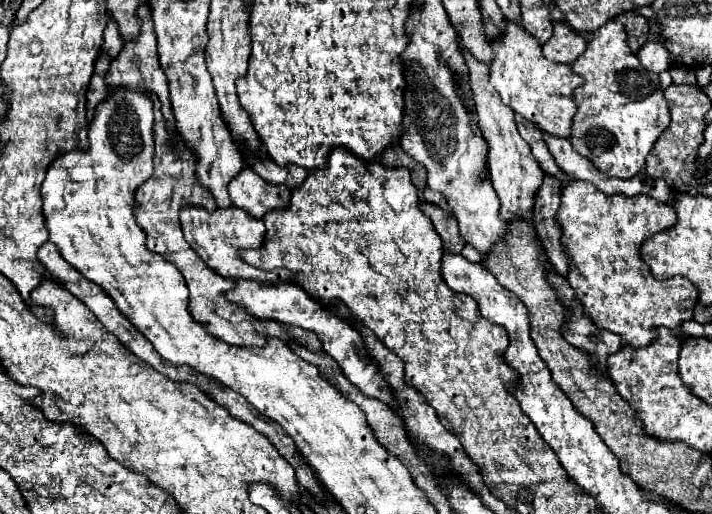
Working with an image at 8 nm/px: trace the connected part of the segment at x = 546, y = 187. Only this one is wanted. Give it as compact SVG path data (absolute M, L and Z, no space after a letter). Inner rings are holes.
M545 175L545 181L535 197L535 229L541 245L547 251L547 257L555 271L563 277L569 273L569 257L561 245L561 227L557 225L557 209L561 205L561 181Z

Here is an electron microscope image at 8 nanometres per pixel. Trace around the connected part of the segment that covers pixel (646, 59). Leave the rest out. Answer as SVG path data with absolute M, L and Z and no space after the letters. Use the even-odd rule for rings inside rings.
M649 41L639 53L639 61L653 73L663 73L669 69L669 51L659 41Z

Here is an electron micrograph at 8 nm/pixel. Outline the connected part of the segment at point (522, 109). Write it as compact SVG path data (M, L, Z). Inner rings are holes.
M507 21L505 35L499 41L493 41L491 47L495 51L495 59L491 63L489 81L501 95L503 103L509 105L517 115L535 123L541 131L555 137L569 139L571 121L577 113L573 93L577 87L585 83L583 77L573 73L569 65L559 65L543 59L541 47L535 41L535 37L531 37L519 25L509 25L509 21Z

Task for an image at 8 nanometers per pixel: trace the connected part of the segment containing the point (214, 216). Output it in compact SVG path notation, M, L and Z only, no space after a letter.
M183 207L181 209L181 227L183 227L183 233L185 233L185 239L187 239L187 243L191 245L191 249L201 257L201 261L209 267L209 269L213 269L217 275L221 275L221 277L225 277L225 279L247 279L247 281L259 281L259 283L295 283L295 277L293 277L293 273L291 271L287 271L287 269L275 269L275 271L259 271L259 269L255 269L255 267L251 267L251 265L247 265L243 259L241 259L241 255L239 255L239 251L241 249L259 249L261 245L263 245L263 241L265 241L265 225L263 225L263 221L259 221L259 219L253 219L253 217L249 217L243 209L237 209L237 207L231 207L231 209L215 209L213 213L211 211L203 211L203 207Z

